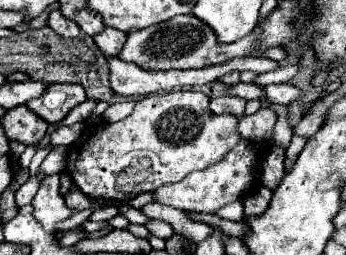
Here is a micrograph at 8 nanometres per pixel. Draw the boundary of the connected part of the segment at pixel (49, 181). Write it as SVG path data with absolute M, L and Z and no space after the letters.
M53 174L53 176L45 176L41 180L41 186L39 186L39 192L35 196L35 200L31 202L35 212L33 216L37 218L37 222L41 226L45 226L47 232L53 232L55 224L69 218L73 214L71 208L65 206L65 200L63 196L59 194L59 176Z

